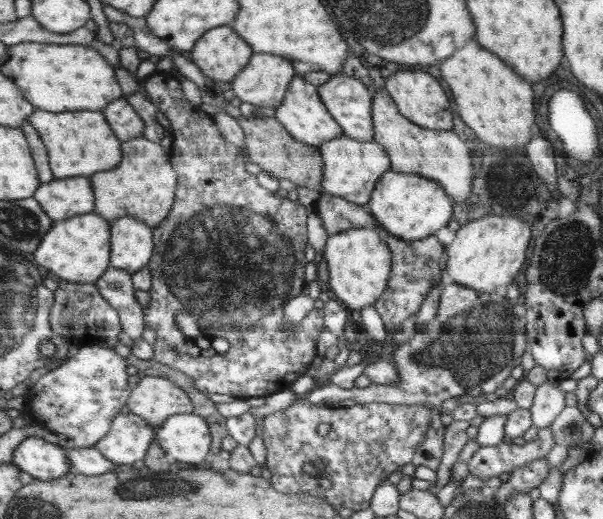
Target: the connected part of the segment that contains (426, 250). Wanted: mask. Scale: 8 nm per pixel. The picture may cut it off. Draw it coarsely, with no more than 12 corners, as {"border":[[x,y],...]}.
{"border":[[391,233],[390,284],[373,305],[386,331],[421,308],[441,284],[446,246],[436,235]]}

